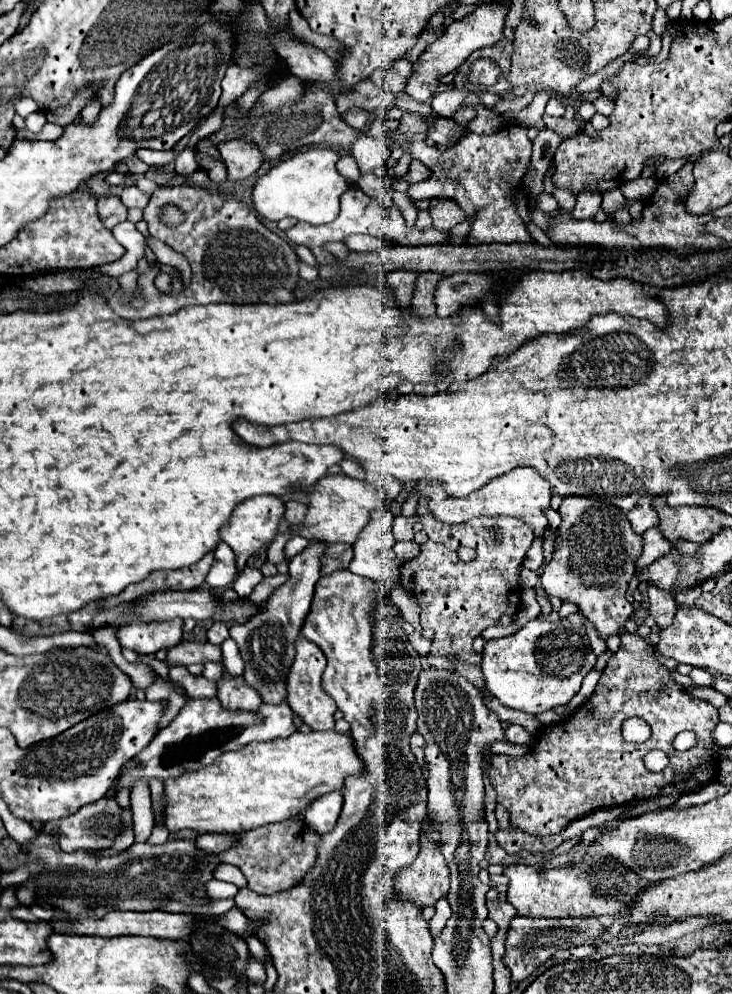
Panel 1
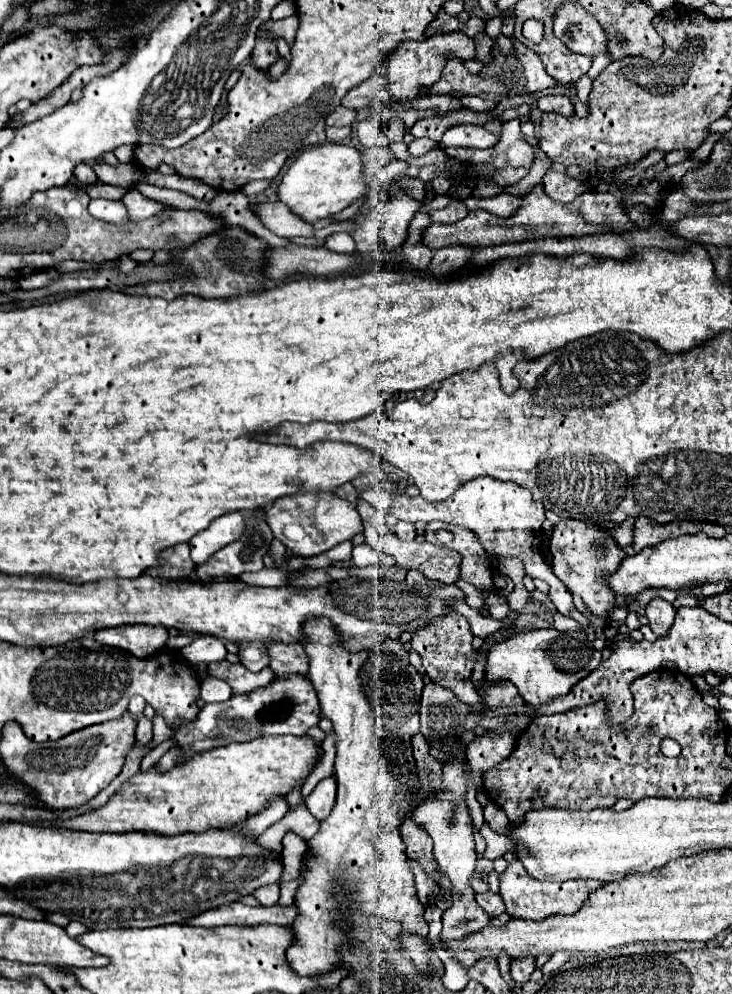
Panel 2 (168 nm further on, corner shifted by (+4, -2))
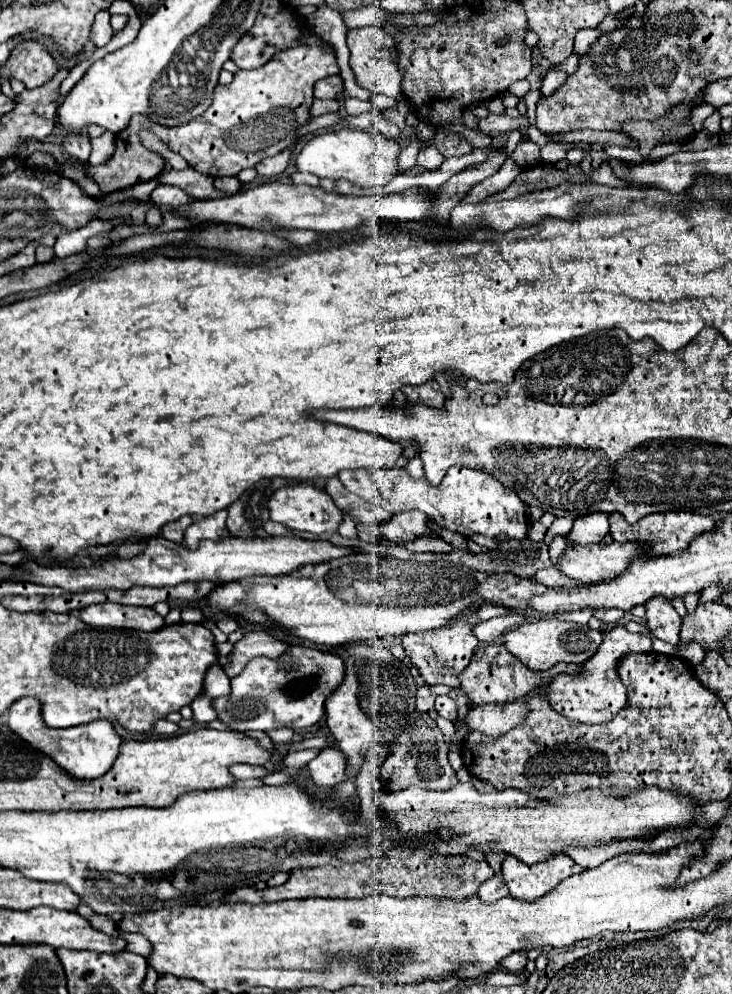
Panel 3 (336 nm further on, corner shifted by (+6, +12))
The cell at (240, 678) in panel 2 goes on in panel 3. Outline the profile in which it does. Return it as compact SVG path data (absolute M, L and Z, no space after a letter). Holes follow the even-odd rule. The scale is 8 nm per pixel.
M269 629L249 631L249 633L245 633L245 637L239 643L235 643L235 649L229 655L231 663L225 667L225 673L227 673L227 677L235 677L245 669L245 665L253 657L271 657L273 659L273 657L281 657L281 653L285 653L285 649L289 649L289 643L273 637Z

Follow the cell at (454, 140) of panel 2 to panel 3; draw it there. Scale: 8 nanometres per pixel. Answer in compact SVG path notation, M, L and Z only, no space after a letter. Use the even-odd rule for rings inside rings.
M489 115L487 119L479 119L479 131L483 131L485 135L499 135L499 133L509 133L513 129L521 129L529 125L527 117L517 117L517 119L511 119L507 115Z

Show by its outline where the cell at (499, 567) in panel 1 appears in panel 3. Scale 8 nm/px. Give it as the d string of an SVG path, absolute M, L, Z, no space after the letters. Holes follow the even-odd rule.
M455 619L453 625L425 631L425 633L413 633L413 635L403 635L401 645L405 649L405 655L411 659L411 663L419 669L419 675L425 679L427 685L449 685L449 687L459 687L459 673L469 665L477 639L471 633L471 625L465 623L465 619Z

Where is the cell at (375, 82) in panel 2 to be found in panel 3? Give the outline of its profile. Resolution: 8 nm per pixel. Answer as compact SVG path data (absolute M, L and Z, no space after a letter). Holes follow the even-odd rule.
M339 75L325 77L325 79L317 81L313 97L315 99L335 99L341 93L341 87L343 87L343 79Z

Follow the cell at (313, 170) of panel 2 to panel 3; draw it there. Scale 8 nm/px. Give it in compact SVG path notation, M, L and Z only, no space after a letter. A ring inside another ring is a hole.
M359 129L327 131L313 137L303 147L303 151L297 157L297 171L331 179L343 177L363 189L383 189L395 175L403 171L399 167L399 153L401 145L393 139L385 139L377 131L359 131Z

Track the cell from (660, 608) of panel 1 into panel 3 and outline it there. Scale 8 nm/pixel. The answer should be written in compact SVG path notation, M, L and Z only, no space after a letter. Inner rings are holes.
M653 597L645 603L645 617L647 617L647 629L653 633L653 637L677 645L679 643L679 631L681 631L681 617L671 607L671 603L663 597Z

